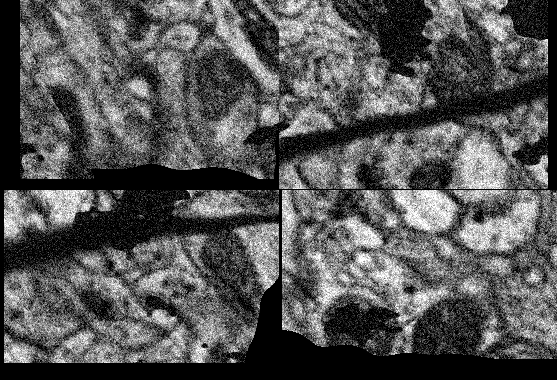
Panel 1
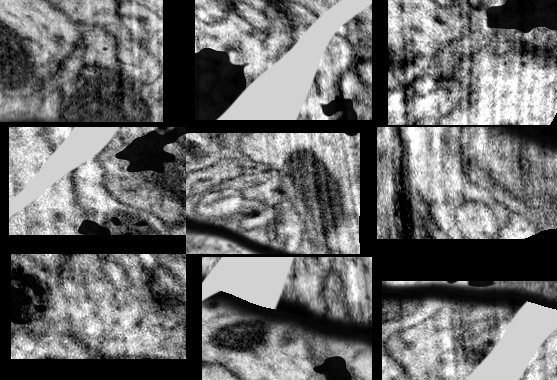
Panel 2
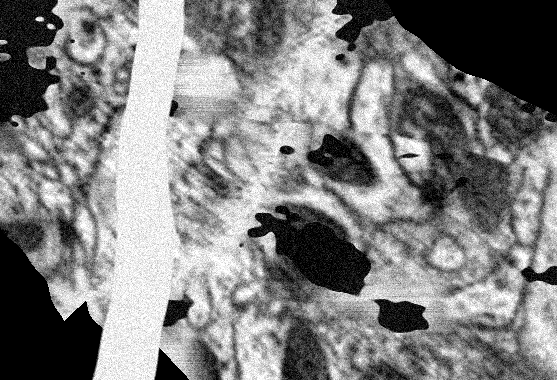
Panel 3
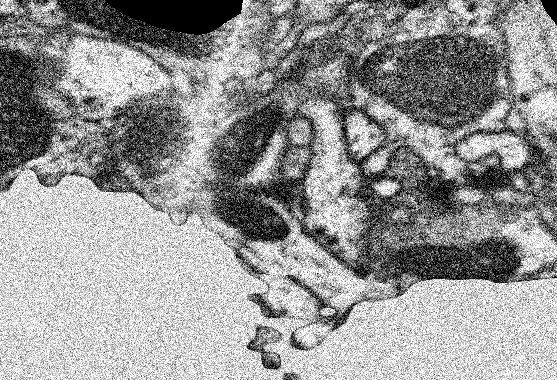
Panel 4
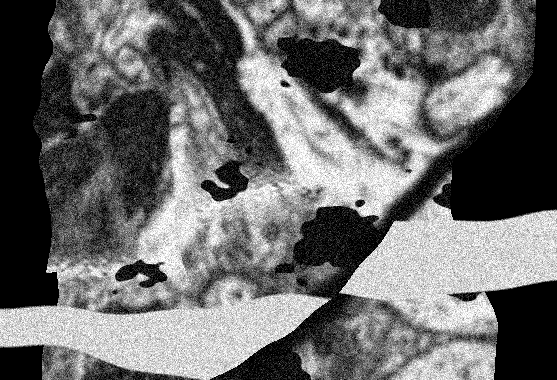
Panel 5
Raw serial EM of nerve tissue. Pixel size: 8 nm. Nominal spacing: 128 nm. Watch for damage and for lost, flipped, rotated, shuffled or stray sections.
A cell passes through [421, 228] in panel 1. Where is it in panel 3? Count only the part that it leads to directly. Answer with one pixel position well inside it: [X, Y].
[371, 101]

